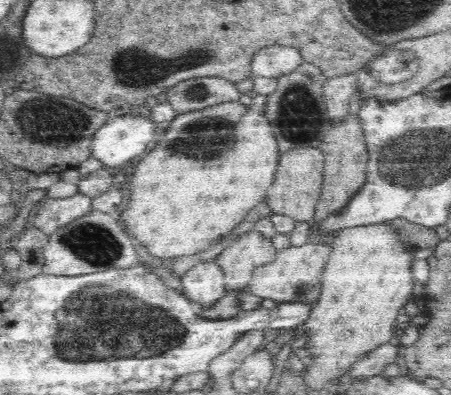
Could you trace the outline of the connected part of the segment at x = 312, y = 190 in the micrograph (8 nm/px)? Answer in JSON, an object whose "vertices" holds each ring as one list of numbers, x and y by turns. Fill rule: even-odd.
{"vertices":[[295,148,281,156,275,173,275,181,269,188,269,208,275,214,287,216,297,222,312,222,315,217,324,184,324,156,320,149]]}

